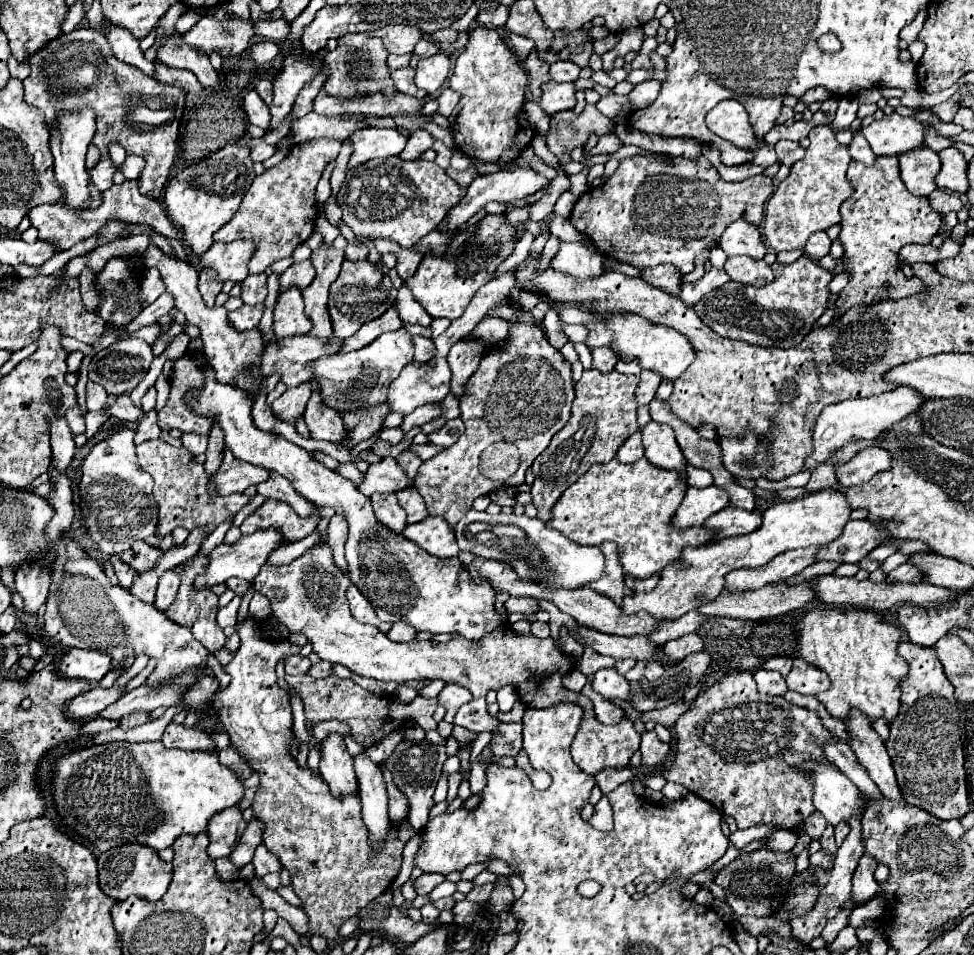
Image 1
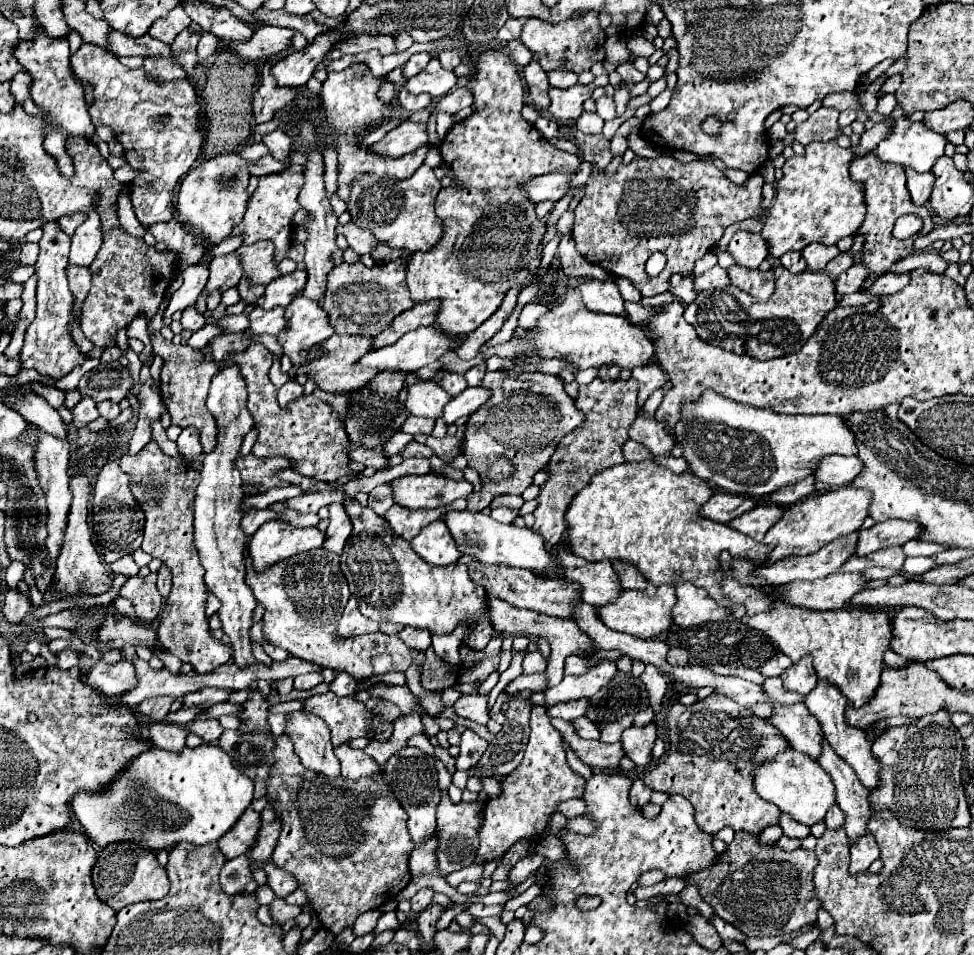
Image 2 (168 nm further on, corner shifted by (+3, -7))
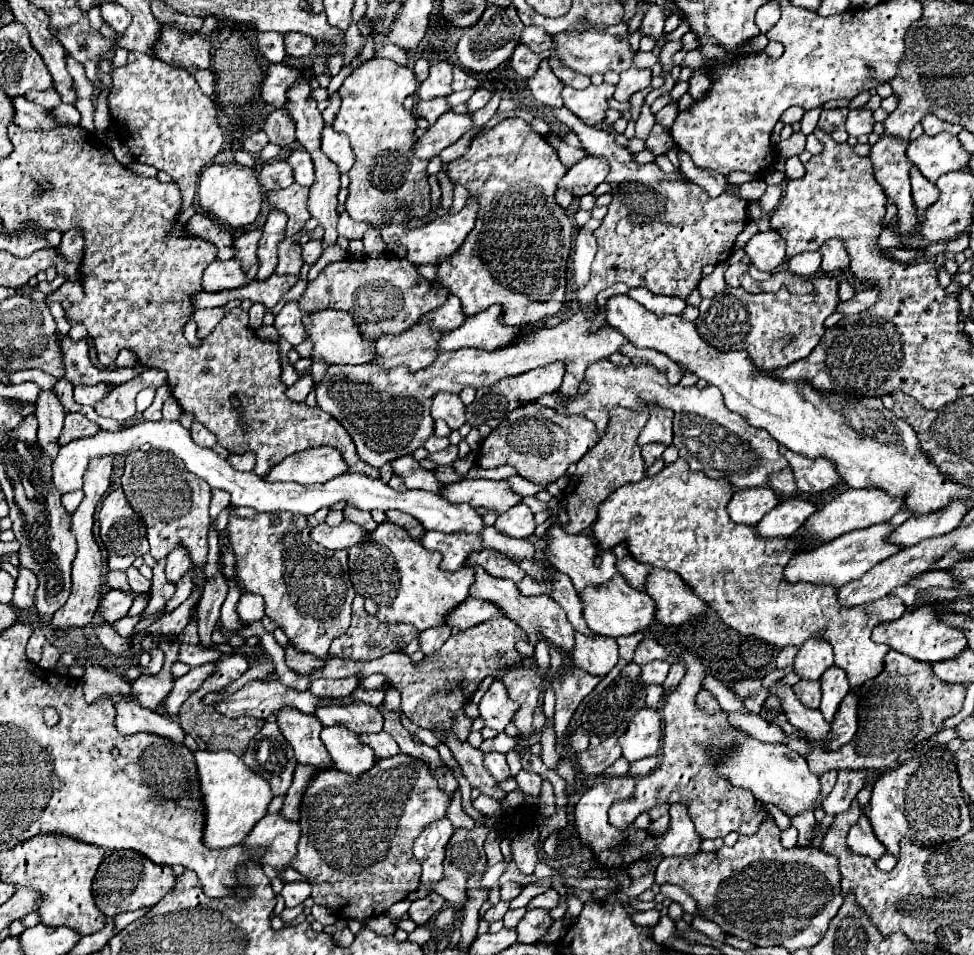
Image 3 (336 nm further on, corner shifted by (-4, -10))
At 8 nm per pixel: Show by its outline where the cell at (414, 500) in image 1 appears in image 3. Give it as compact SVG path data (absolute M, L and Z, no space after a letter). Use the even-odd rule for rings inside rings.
M391 510L391 512L387 512L387 520L393 522L393 524L397 524L397 526L401 526L401 528L405 528L409 532L409 536L415 538L415 540L419 540L419 536L423 534L423 526L419 524L419 520L415 520L413 516L409 516L405 512Z

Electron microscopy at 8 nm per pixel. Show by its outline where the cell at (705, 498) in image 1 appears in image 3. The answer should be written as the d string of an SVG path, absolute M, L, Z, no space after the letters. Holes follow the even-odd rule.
M747 488L747 490L737 490L729 504L727 504L727 514L735 524L757 524L771 508L777 506L777 494L769 488Z

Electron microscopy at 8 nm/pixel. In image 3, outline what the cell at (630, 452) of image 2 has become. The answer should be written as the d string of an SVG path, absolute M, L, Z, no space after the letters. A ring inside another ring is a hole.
M645 444L641 448L641 456L643 456L643 462L645 462L645 468L649 468L657 458L661 458L665 446L663 444Z

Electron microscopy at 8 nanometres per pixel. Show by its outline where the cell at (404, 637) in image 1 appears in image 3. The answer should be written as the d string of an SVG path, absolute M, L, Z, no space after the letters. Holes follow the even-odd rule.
M443 624L443 626L435 626L435 628L427 628L419 634L419 650L425 654L425 656L431 656L435 654L443 644L445 640L451 636L451 626Z

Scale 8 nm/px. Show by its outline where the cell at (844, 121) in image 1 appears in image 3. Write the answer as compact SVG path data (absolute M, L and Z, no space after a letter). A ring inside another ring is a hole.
M849 110L847 114L847 120L845 120L845 128L849 132L849 136L863 136L863 134L869 134L871 132L871 126L873 126L873 112L869 110Z

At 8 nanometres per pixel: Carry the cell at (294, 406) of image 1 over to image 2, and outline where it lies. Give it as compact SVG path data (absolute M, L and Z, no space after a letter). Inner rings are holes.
M290 379L288 383L284 383L280 389L278 389L278 403L280 405L288 405L292 399L300 397L302 395L302 385L296 381L296 379Z

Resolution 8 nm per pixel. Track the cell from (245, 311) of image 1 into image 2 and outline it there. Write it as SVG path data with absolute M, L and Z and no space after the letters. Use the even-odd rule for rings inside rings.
M256 307L250 313L250 329L246 331L248 335L278 335L282 329L286 327L286 319L284 319L284 309L276 307L276 309L262 309Z

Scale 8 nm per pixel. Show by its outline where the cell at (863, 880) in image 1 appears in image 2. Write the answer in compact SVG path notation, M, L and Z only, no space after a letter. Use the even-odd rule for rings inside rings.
M872 833L862 835L856 843L852 843L850 847L850 873L858 873L858 871L866 871L870 867L870 863L874 859L880 857L880 847L874 841Z

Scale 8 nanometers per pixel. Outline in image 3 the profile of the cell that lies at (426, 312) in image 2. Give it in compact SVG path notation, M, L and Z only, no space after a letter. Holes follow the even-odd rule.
M449 296L443 306L433 310L431 314L423 316L423 320L419 320L419 322L427 322L431 326L431 330L435 330L435 332L449 332L453 328L459 328L463 324L463 320L465 320L465 314L461 312L459 298Z

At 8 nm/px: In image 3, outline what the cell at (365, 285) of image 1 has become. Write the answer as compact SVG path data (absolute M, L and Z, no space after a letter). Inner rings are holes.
M381 256L381 258L341 260L327 264L321 270L321 274L307 284L297 304L305 312L309 312L309 306L311 310L313 308L343 310L351 314L355 326L359 328L359 334L367 338L379 338L383 334L399 334L411 328L419 320L419 316L439 308L447 300L447 296L449 294L445 290L435 290L429 280L419 276L409 260Z

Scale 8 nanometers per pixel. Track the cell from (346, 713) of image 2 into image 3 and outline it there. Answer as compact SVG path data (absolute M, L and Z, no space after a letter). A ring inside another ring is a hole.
M385 731L378 734L357 734L359 740L371 746L375 754L381 759L389 758L401 752L392 736Z

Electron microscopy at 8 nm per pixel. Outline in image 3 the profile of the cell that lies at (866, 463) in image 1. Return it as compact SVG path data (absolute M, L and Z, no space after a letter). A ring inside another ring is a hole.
M781 446L781 452L791 464L799 492L817 494L841 482L841 476L835 470L835 464L831 464L831 460L823 456L819 456L819 460L807 460L807 456L799 456L783 446Z

